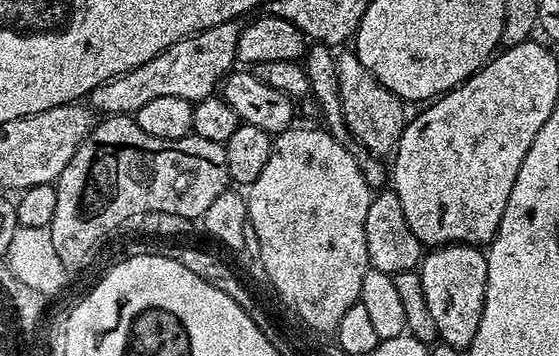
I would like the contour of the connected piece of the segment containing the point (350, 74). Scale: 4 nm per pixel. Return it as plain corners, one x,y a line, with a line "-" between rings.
354,51
344,54
341,52
336,62
338,63
338,91
342,103
342,115
346,119
351,140
353,142
356,140
355,144
367,149
369,153
391,154
399,145
400,136
406,124
405,102
386,87
382,87
382,83
378,83
378,79
374,79
374,75
370,75
370,71
362,67

